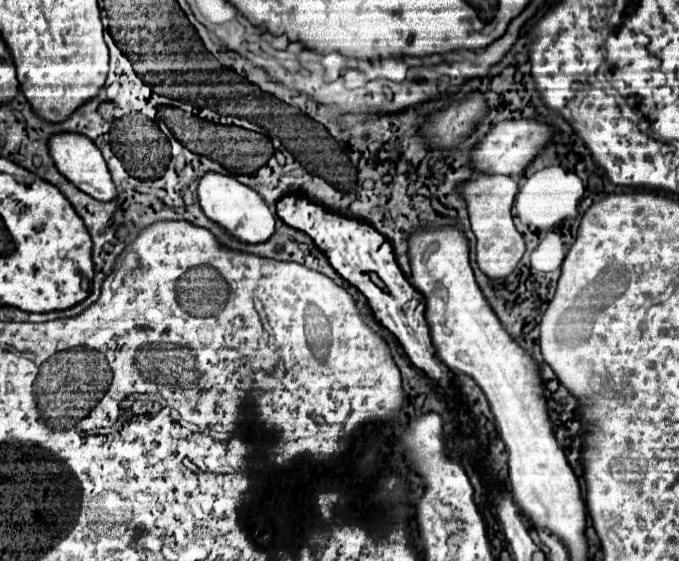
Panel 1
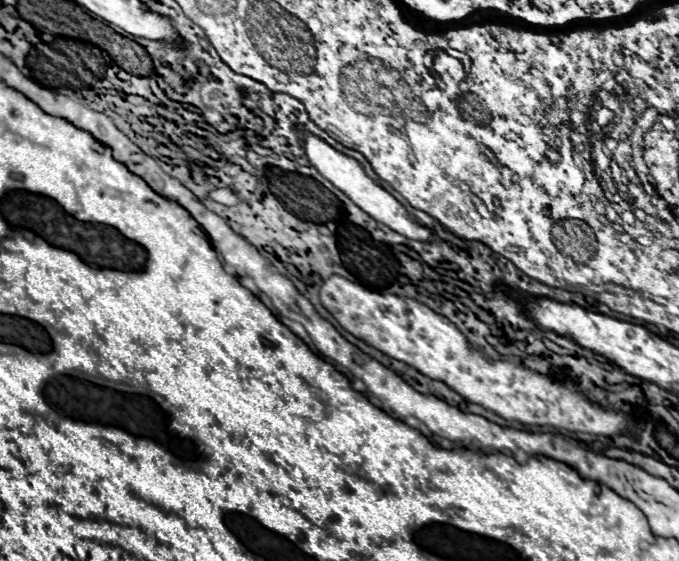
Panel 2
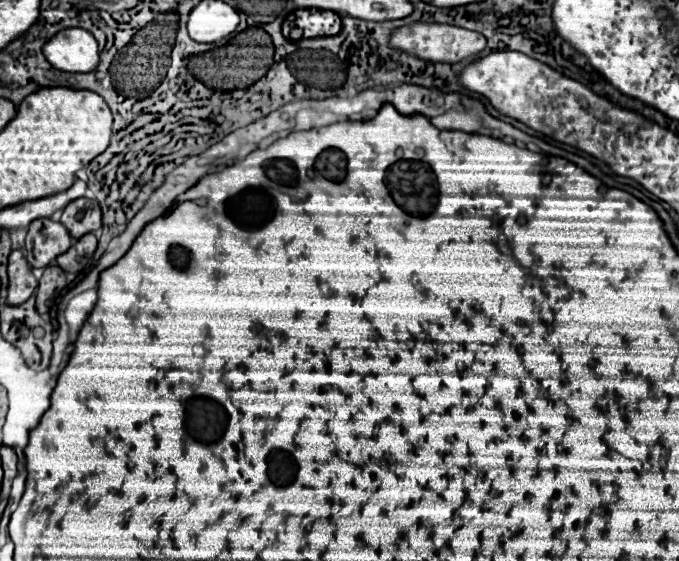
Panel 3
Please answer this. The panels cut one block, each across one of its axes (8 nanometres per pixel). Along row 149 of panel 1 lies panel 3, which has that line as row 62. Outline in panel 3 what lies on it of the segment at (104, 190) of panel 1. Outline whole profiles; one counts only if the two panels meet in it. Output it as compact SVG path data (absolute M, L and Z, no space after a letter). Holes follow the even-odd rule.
M64 28L42 50L46 60L64 72L90 72L100 62L94 36L82 28Z

